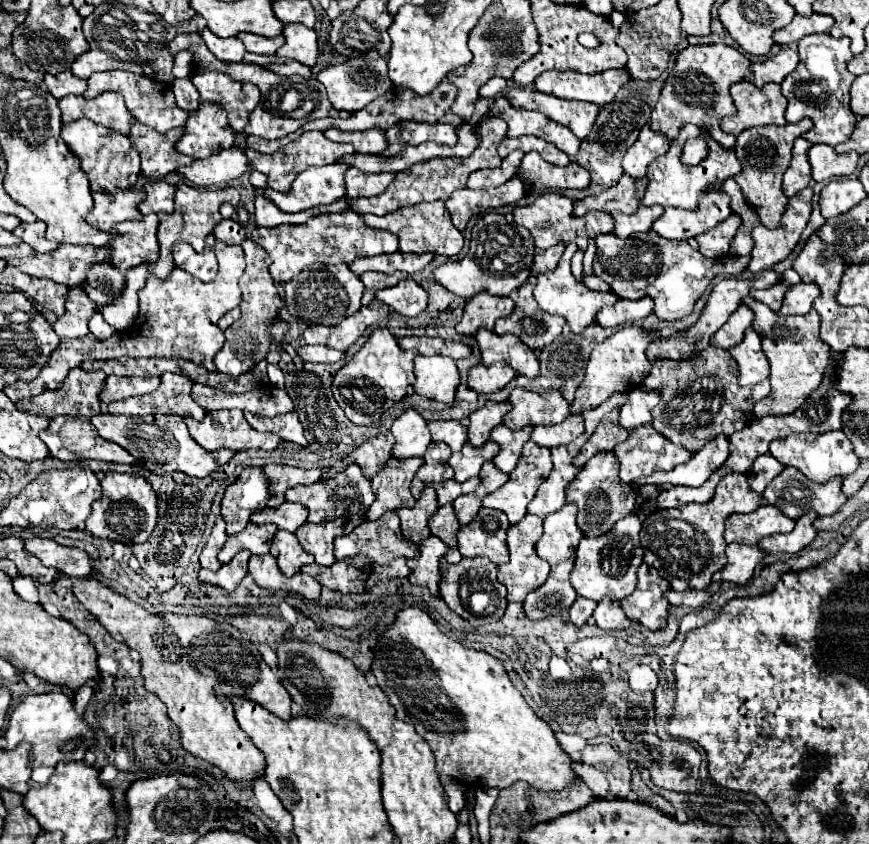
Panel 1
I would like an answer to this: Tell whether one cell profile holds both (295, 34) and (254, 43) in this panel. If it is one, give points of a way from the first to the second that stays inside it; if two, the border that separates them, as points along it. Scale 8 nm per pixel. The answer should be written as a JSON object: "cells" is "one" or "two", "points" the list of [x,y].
{"cells":"two","points":[[276,55],[276,52],[282,47],[282,44],[285,44],[286,41],[285,36],[282,34]]}

